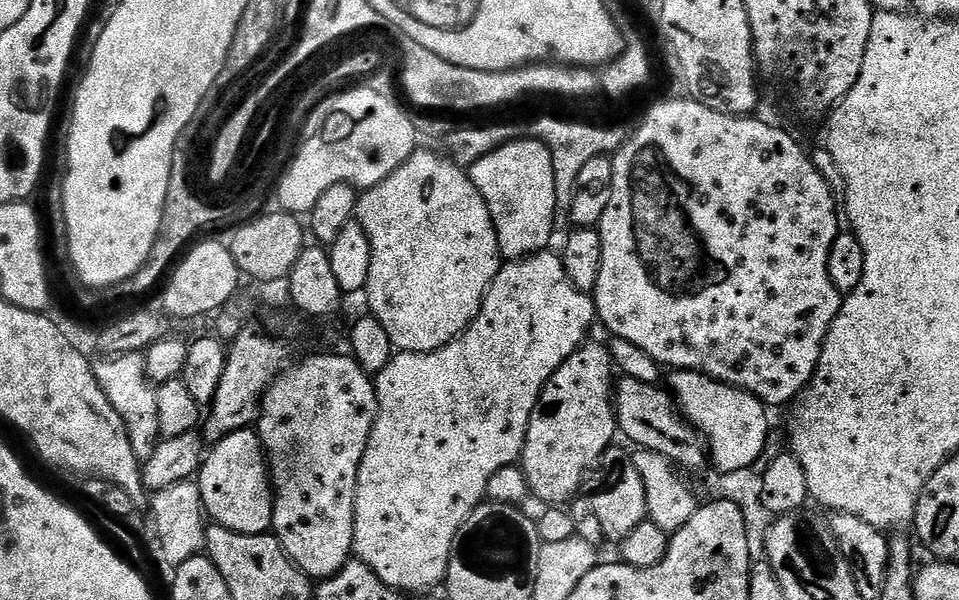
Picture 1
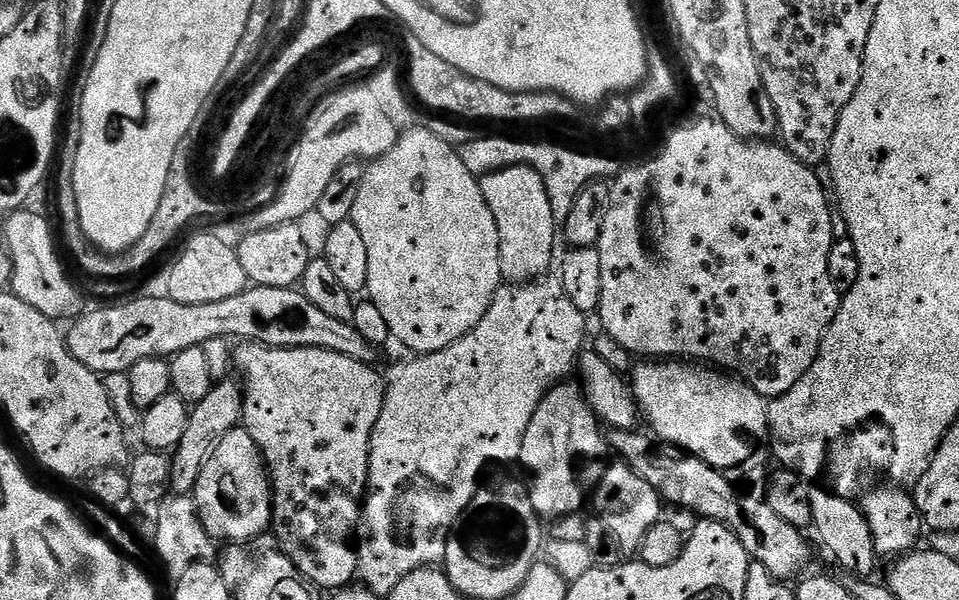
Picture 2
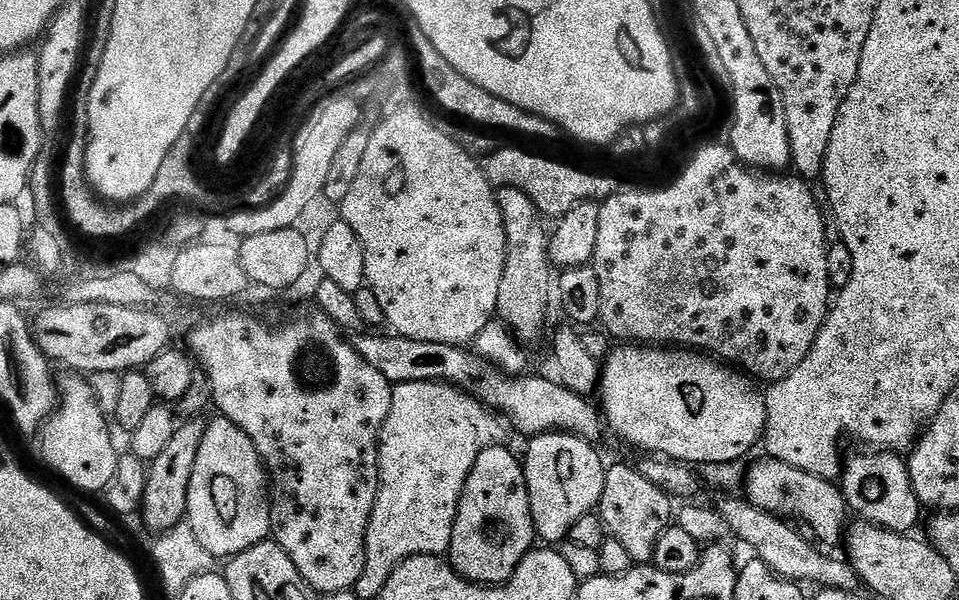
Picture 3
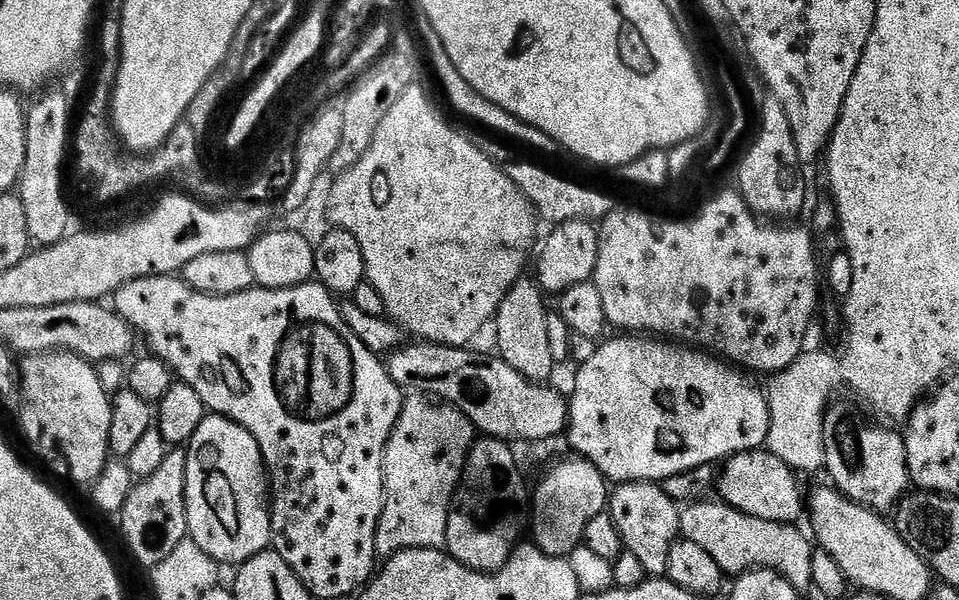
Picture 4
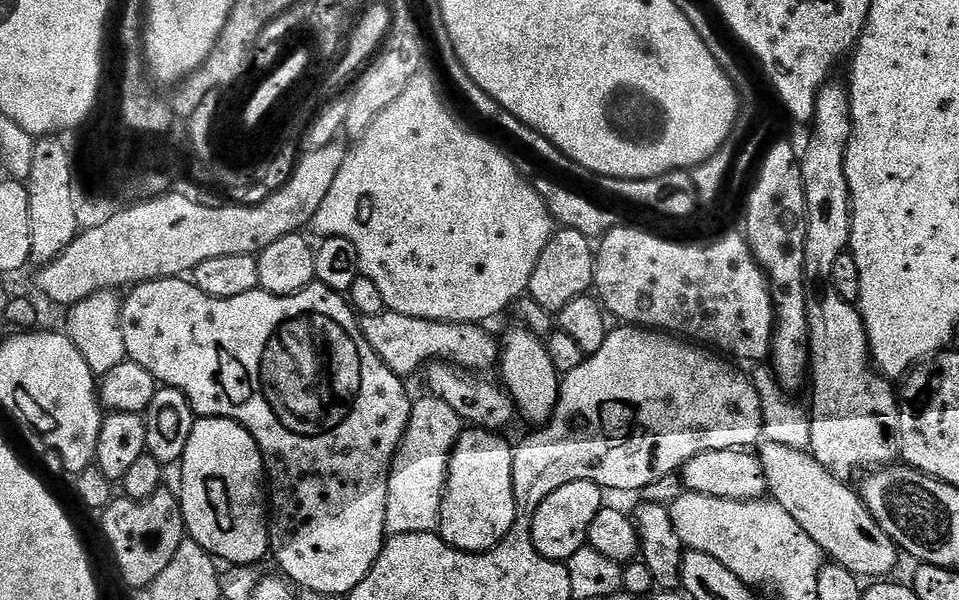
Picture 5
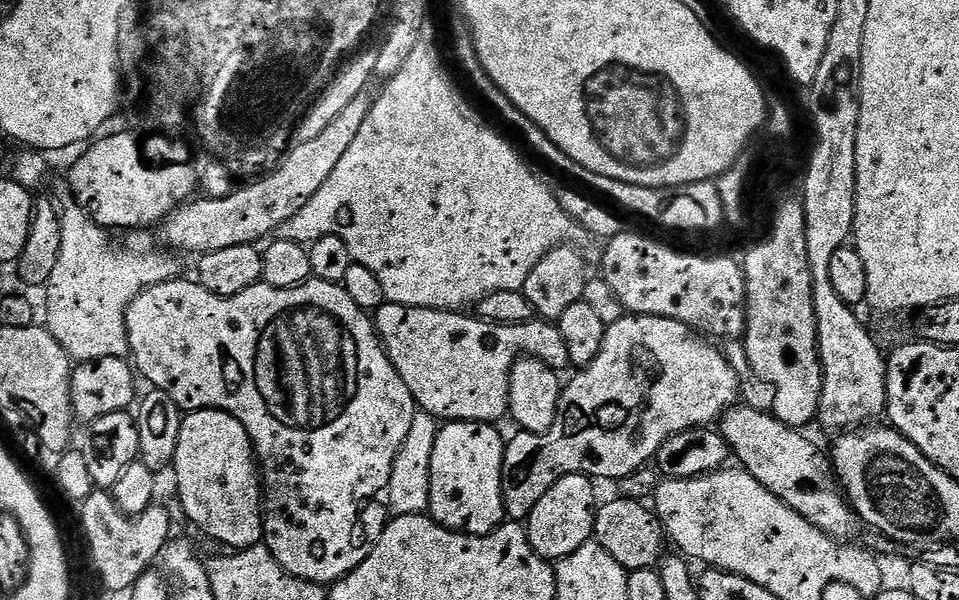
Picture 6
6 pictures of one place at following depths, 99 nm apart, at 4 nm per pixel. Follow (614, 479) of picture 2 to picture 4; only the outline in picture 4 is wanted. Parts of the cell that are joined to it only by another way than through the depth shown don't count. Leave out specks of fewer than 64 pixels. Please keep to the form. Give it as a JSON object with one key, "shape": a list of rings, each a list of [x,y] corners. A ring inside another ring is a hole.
{"shape":[[[631,480],[625,484],[616,484],[608,497],[607,512],[618,526],[625,549],[642,562],[645,573],[652,578],[660,578],[668,571],[666,558],[670,558],[670,546],[681,535],[681,505],[672,500],[659,483],[651,480]]]}

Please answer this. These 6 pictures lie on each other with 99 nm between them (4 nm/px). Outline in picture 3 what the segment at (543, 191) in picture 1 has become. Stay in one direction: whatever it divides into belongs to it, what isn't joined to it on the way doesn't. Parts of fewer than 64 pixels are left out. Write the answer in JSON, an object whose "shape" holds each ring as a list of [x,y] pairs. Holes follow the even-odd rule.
{"shape":[[[499,189],[496,201],[506,230],[506,266],[502,270],[502,283],[498,286],[496,316],[517,341],[529,346],[543,332],[548,299],[554,296],[554,265],[548,257],[550,232],[547,227],[544,229],[545,221],[539,210],[522,190]]]}

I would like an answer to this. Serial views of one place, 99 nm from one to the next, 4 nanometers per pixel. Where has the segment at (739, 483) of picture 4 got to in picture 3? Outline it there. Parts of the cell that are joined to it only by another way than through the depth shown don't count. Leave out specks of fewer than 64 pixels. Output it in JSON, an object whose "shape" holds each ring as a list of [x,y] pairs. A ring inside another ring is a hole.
{"shape":[[[765,455],[763,459],[747,465],[747,476],[742,489],[747,501],[763,511],[779,514],[781,517],[791,518],[793,521],[804,520],[806,527],[816,531],[821,545],[836,544],[839,540],[841,543],[845,539],[848,516],[850,517],[843,491],[833,481],[790,466],[773,456]]]}

